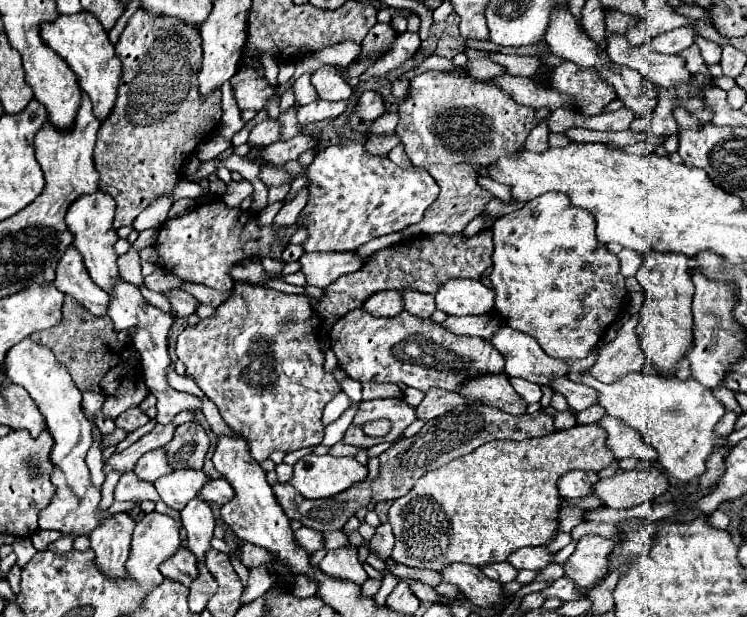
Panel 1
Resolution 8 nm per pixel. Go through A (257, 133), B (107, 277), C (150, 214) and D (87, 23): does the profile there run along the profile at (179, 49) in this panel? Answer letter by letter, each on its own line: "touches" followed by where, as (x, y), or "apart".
A: apart
B: touches (115, 205)
C: touches (149, 205)
D: touches (118, 84)

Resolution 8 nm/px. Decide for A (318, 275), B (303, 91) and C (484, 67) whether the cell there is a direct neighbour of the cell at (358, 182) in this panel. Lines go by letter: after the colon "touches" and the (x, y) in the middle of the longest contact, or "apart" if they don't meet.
A: touches (330, 250)
B: apart
C: apart

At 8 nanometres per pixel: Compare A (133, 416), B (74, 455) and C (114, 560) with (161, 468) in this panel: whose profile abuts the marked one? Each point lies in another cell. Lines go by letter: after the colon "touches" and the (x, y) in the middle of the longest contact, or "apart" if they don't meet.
A: apart
B: apart
C: apart

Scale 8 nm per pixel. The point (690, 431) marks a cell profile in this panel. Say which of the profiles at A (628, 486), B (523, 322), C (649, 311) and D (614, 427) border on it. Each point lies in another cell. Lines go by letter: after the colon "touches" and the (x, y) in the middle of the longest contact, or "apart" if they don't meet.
A: touches (663, 470)
B: touches (583, 357)
C: touches (665, 375)
D: touches (638, 433)

